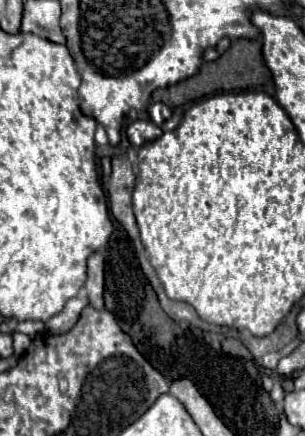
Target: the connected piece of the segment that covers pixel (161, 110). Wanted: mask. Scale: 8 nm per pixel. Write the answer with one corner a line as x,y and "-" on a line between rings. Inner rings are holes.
160,102
152,103
149,108
147,108
147,112
149,112
149,118
157,124
157,126
161,126
161,124
171,116
171,110

